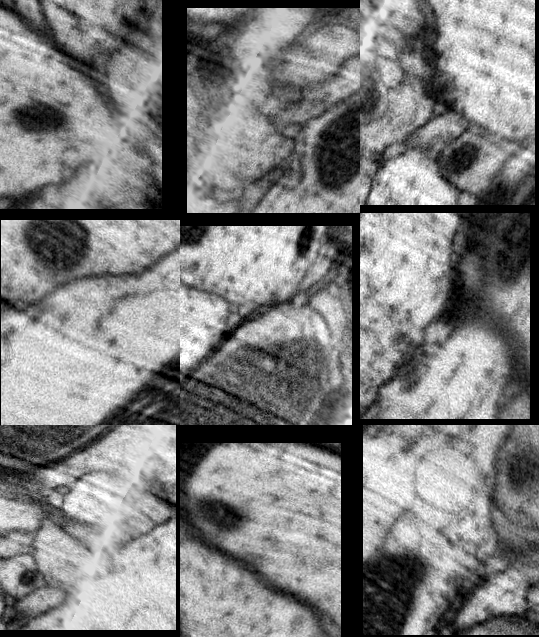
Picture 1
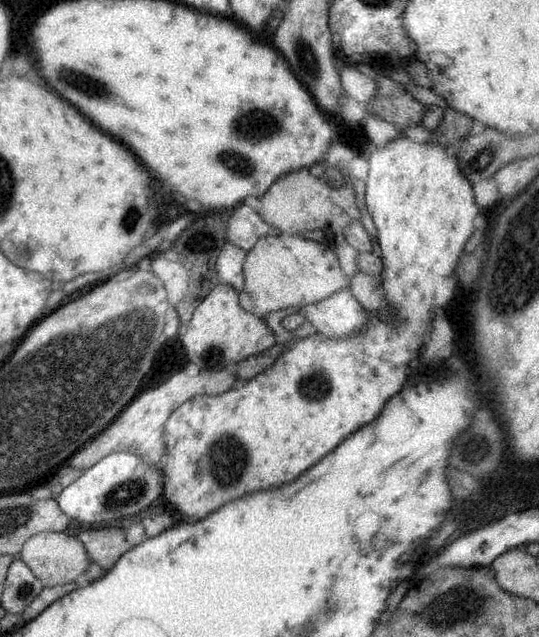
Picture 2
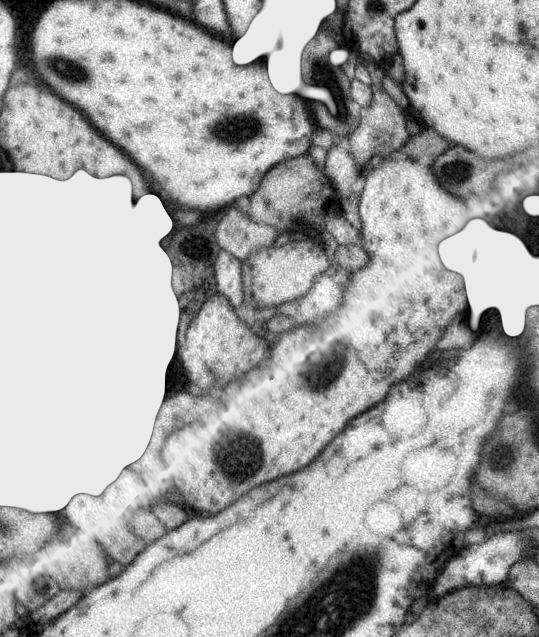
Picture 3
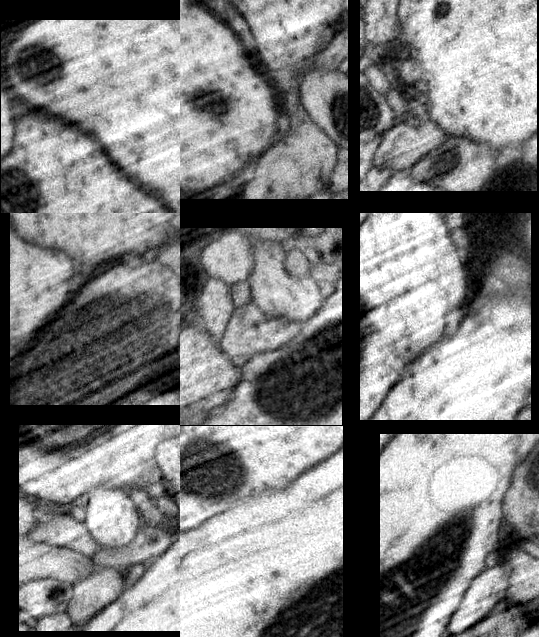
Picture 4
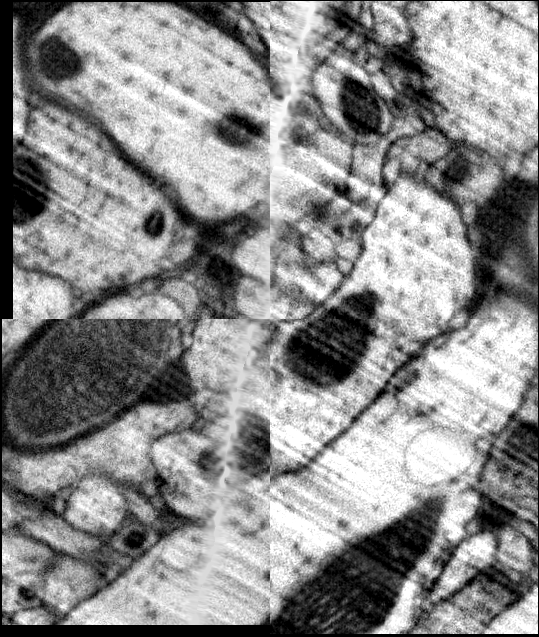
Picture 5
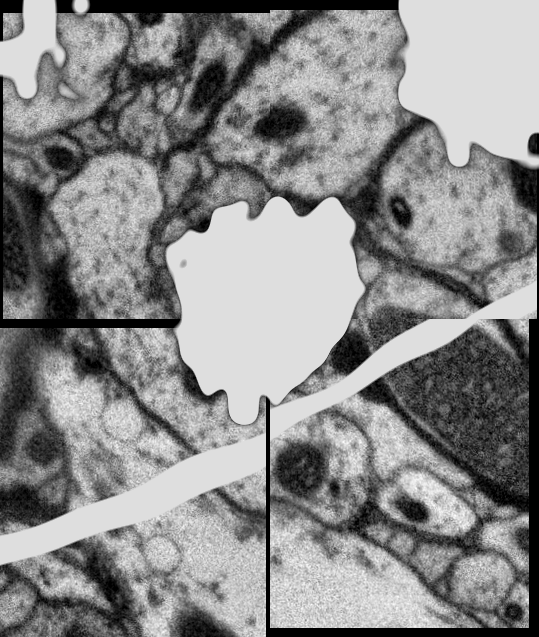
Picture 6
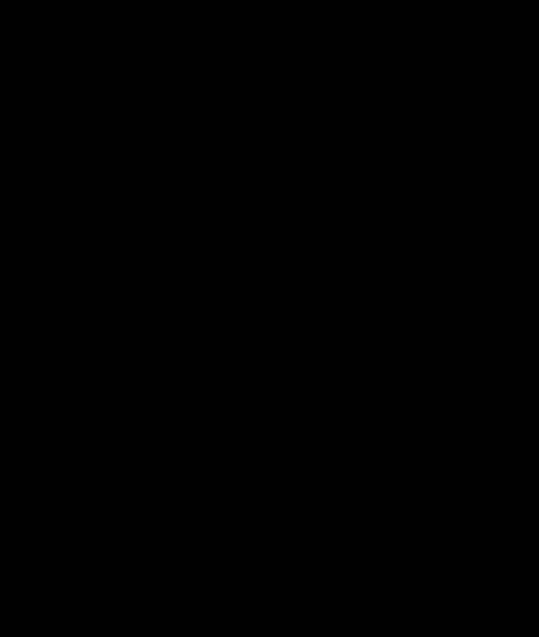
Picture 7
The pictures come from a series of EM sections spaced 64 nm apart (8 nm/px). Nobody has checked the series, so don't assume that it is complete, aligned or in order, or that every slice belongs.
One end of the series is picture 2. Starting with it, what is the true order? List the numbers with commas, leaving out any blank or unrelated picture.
2, 6, 3, 1, 5, 4

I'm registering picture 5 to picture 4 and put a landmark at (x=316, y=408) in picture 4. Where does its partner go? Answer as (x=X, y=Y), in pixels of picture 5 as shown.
(x=331, y=371)

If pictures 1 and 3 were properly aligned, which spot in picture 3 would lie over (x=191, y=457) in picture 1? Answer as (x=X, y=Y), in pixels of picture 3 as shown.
(x=31, y=11)

